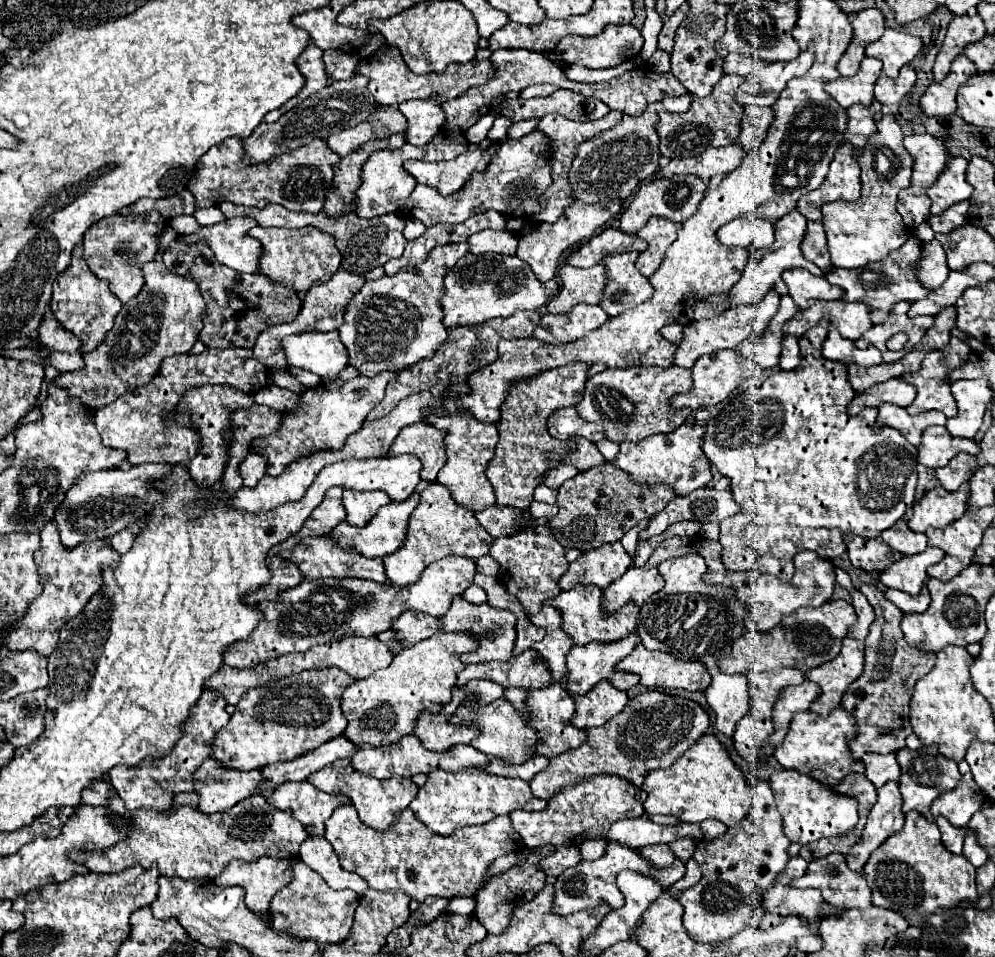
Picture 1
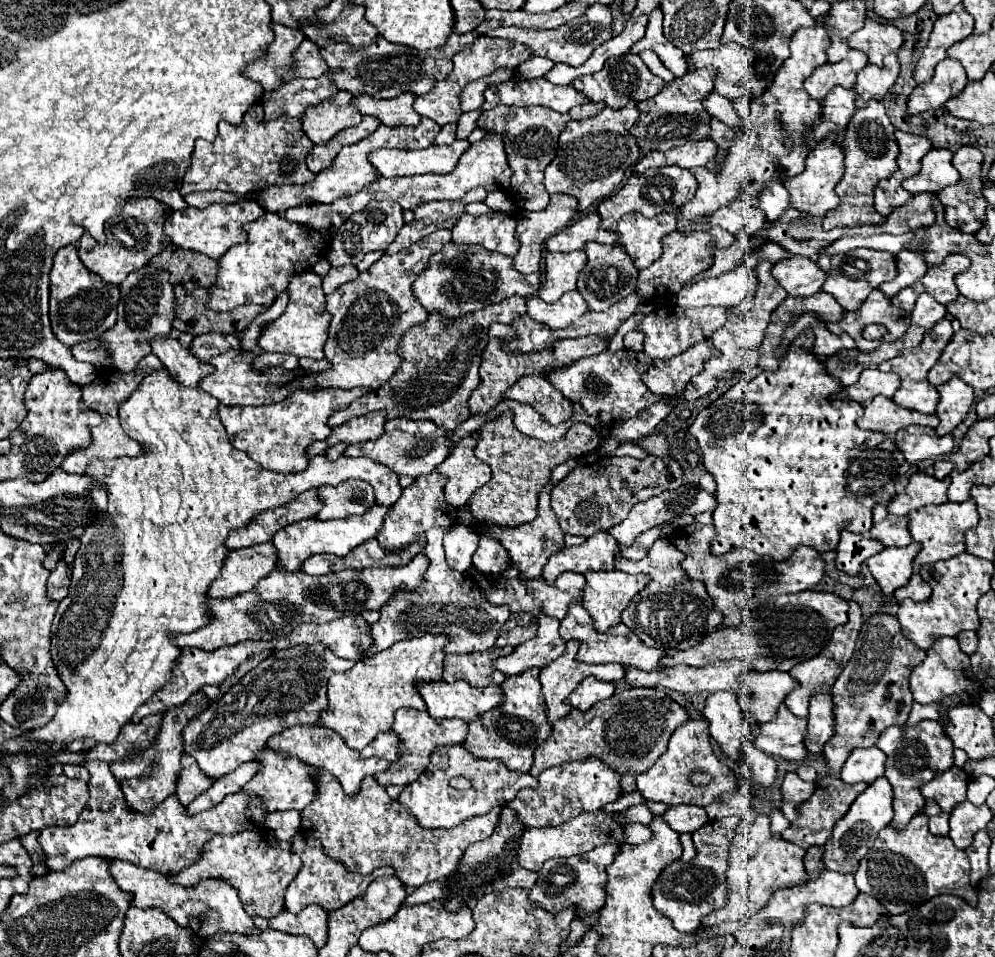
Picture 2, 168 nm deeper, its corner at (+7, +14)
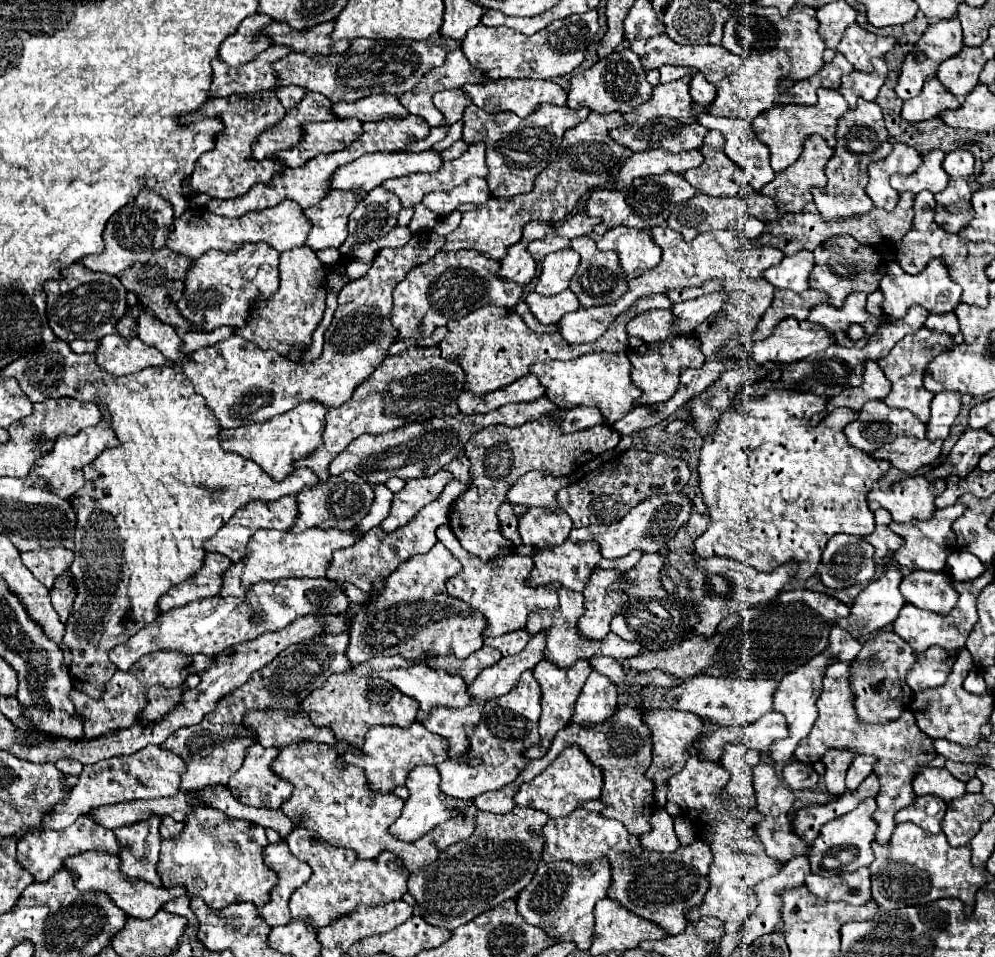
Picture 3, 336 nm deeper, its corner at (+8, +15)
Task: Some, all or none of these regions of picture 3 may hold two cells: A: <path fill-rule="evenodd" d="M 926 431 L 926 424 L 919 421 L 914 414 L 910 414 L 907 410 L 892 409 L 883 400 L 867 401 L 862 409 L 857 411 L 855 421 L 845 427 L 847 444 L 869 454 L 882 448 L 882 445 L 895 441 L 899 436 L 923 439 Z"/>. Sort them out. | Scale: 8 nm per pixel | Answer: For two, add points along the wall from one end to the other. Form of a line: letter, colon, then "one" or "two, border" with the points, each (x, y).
A: one

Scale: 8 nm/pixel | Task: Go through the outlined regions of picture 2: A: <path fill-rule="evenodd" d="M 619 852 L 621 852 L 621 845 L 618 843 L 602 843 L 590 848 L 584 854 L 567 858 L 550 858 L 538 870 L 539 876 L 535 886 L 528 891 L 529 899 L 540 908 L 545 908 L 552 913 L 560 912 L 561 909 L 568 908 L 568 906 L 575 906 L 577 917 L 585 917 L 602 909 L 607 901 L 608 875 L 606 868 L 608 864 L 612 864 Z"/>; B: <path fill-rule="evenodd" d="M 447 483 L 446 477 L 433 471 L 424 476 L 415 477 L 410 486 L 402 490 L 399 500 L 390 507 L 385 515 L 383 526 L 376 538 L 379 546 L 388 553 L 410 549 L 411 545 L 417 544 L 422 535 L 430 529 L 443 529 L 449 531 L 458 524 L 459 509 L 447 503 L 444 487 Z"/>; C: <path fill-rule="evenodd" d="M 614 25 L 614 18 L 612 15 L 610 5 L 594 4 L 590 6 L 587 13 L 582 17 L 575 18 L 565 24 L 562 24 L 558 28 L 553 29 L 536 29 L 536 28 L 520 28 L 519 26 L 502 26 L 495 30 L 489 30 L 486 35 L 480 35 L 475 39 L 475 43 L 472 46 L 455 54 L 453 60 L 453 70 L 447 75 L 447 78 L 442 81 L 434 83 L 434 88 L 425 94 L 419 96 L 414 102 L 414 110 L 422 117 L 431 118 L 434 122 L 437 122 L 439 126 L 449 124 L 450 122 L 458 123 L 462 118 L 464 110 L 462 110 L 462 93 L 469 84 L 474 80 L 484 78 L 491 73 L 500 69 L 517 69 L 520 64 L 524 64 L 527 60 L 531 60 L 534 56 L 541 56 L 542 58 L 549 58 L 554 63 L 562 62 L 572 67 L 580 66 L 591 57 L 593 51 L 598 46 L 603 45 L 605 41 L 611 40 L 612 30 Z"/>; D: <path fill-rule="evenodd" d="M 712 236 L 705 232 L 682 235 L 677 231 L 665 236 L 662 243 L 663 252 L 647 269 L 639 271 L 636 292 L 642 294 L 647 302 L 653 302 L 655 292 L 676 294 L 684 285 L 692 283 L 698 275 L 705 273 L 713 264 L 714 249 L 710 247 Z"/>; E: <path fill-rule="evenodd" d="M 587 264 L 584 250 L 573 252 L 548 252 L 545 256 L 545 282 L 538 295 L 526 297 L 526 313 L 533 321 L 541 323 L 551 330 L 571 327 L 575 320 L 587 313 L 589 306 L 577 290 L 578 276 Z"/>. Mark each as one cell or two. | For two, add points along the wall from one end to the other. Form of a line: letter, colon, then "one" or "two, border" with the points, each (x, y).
A: one
B: one
C: two, border (485, 35), (518, 41), (524, 44), (534, 55)
D: one
E: two, border (576, 289), (563, 293), (551, 302), (544, 301), (537, 295)

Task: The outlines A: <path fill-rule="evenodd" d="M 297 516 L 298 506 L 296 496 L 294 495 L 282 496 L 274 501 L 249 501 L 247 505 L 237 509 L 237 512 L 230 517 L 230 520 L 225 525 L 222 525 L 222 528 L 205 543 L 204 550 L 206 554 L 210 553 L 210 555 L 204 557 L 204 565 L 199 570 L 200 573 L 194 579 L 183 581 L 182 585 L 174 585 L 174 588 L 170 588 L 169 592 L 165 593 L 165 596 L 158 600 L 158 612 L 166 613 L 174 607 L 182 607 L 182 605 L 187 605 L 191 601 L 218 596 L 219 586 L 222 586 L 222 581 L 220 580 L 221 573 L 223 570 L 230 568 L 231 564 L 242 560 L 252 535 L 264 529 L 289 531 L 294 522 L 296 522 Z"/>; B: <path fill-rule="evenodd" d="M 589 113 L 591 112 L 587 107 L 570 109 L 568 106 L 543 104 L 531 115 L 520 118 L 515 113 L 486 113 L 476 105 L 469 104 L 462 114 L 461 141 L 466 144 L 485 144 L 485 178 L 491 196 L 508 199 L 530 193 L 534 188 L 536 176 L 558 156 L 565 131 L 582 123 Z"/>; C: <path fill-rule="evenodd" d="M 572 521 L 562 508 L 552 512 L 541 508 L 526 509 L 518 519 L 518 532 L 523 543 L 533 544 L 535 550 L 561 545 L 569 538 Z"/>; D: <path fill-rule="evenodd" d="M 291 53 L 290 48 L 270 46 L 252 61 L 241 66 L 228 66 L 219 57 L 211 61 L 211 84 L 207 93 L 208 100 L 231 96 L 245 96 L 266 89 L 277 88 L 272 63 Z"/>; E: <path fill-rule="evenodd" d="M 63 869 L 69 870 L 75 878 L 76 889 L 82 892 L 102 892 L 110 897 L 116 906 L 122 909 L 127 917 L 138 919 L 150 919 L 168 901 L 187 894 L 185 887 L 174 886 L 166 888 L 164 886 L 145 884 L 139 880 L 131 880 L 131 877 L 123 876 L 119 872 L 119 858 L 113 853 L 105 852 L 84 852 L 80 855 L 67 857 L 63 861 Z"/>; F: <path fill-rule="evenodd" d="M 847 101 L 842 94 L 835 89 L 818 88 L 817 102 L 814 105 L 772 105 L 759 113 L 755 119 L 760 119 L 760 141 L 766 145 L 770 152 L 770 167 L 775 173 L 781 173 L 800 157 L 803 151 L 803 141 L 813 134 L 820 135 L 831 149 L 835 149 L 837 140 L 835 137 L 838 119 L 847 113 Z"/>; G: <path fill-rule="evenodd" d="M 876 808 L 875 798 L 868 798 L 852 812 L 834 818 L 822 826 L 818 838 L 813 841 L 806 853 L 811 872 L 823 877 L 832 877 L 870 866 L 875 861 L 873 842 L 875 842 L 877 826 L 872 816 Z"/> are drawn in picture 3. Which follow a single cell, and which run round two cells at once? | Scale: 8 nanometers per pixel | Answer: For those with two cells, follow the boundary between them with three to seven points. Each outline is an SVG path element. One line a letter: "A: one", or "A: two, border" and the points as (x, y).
A: two, border (210, 553), (217, 552), (222, 554), (231, 563)
B: one
C: one
D: one
E: one
F: one
G: one

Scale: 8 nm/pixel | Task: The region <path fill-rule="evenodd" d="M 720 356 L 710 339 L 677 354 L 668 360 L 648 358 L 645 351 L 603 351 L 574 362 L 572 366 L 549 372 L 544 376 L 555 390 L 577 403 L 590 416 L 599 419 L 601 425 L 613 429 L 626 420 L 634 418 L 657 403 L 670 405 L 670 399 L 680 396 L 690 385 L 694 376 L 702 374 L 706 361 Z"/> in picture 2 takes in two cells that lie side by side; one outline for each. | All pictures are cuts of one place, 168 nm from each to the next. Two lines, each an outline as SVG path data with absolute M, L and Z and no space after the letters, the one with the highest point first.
M706 339L674 358L652 359L652 365L642 374L642 380L653 395L672 399L685 392L694 376L702 374L706 361L718 356L719 350L716 350L710 339Z
M619 350L603 351L594 356L587 356L574 362L572 366L549 372L544 376L555 390L577 403L590 416L599 419L601 425L613 429L626 420L634 418L657 403L670 405L670 397L653 395L642 380L642 374L649 370L652 358L645 351Z

